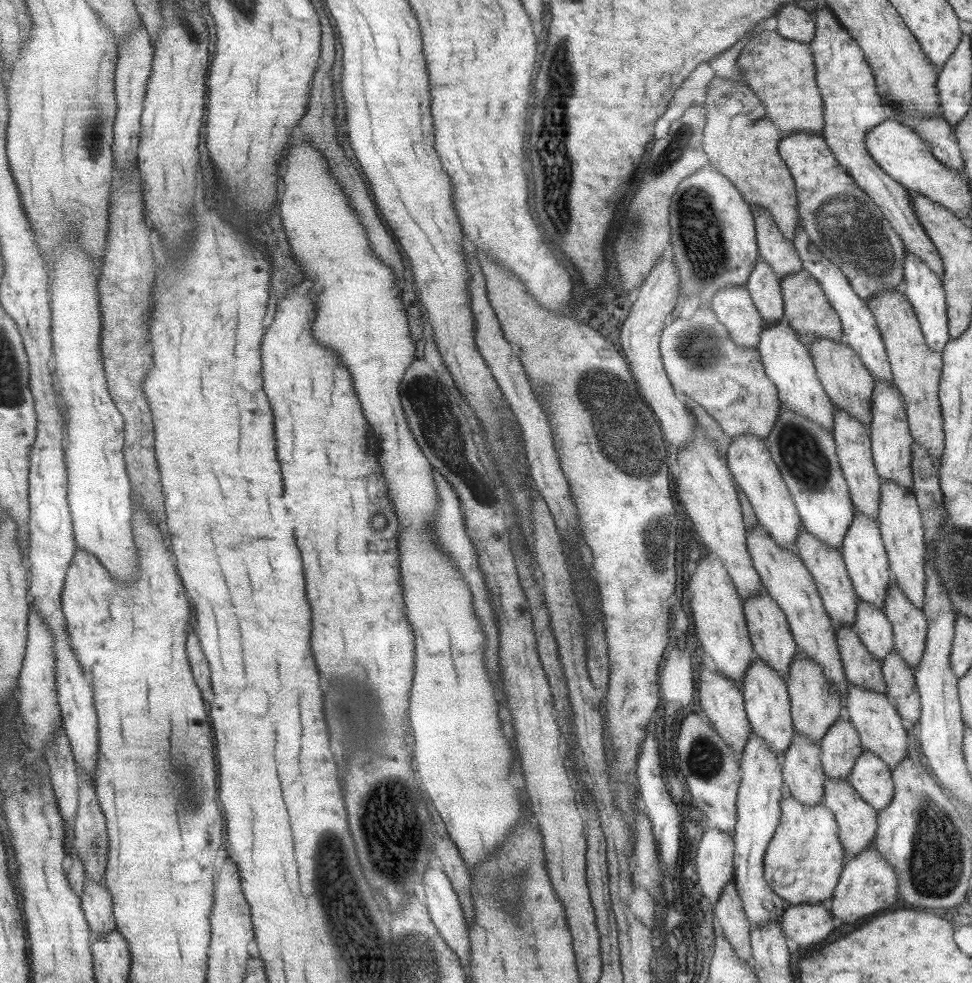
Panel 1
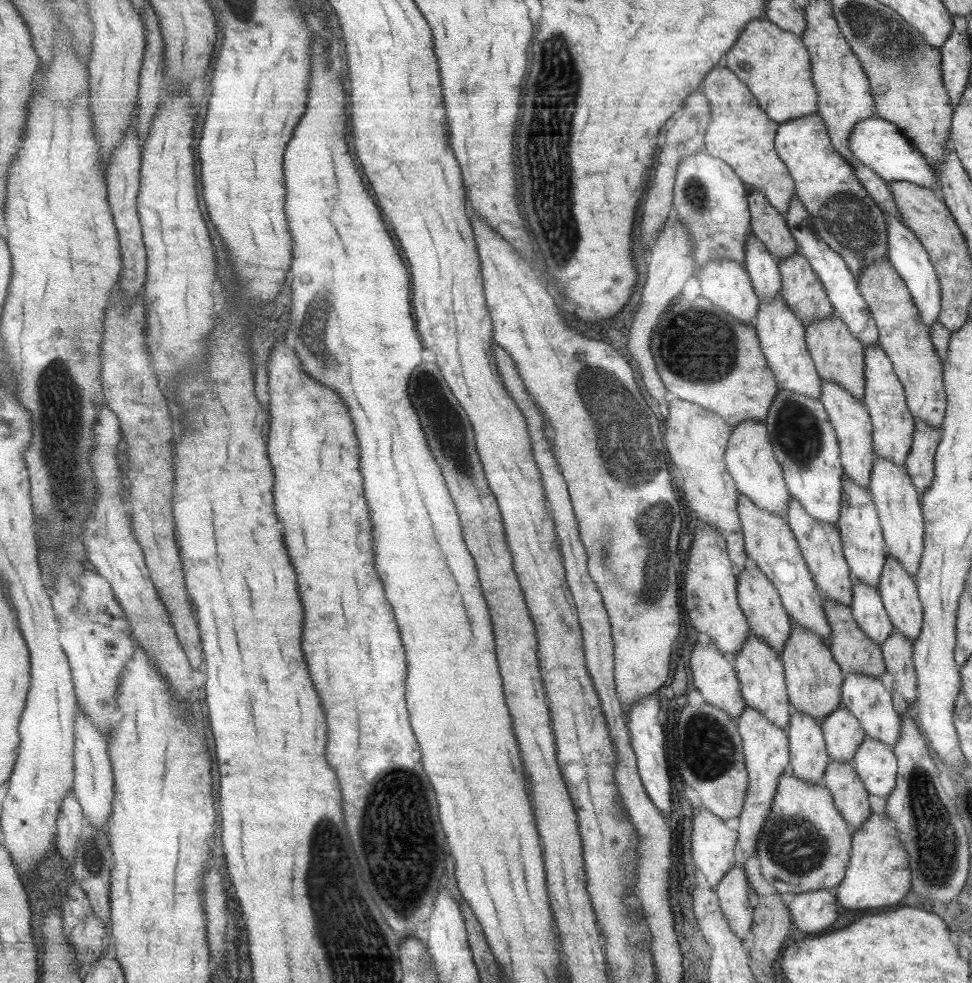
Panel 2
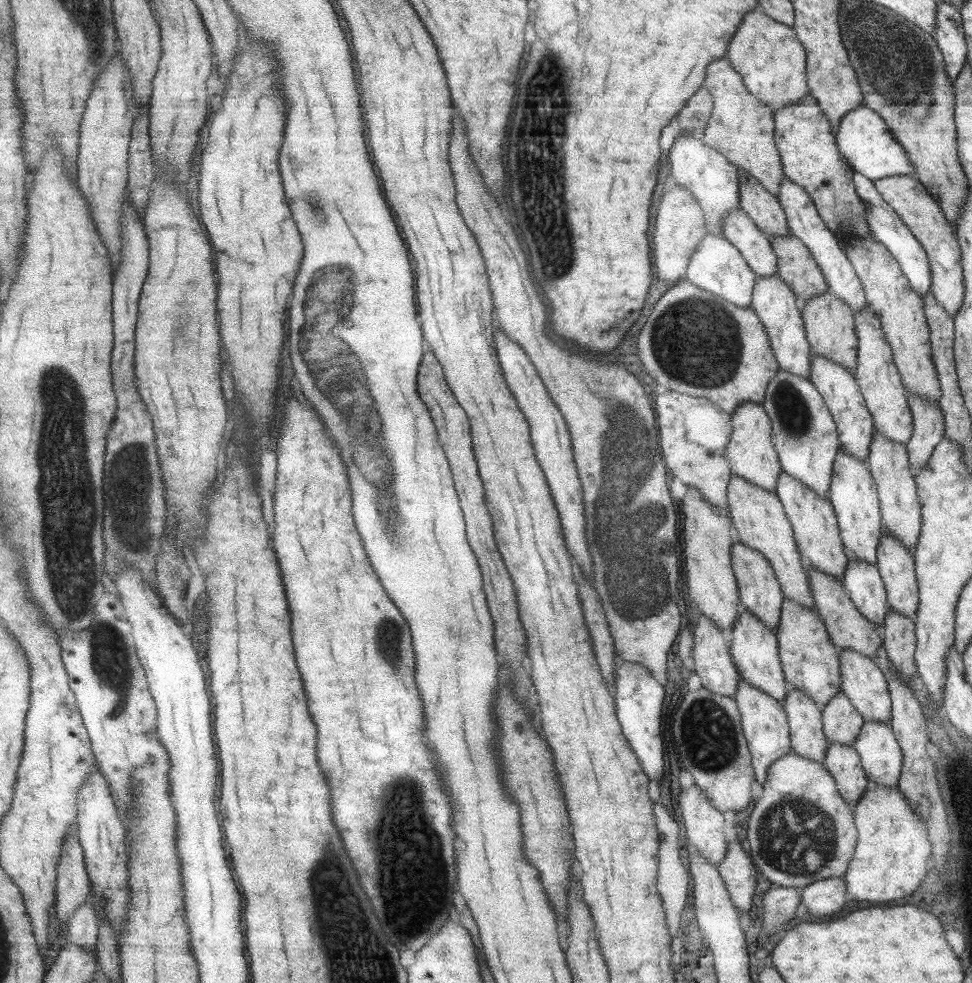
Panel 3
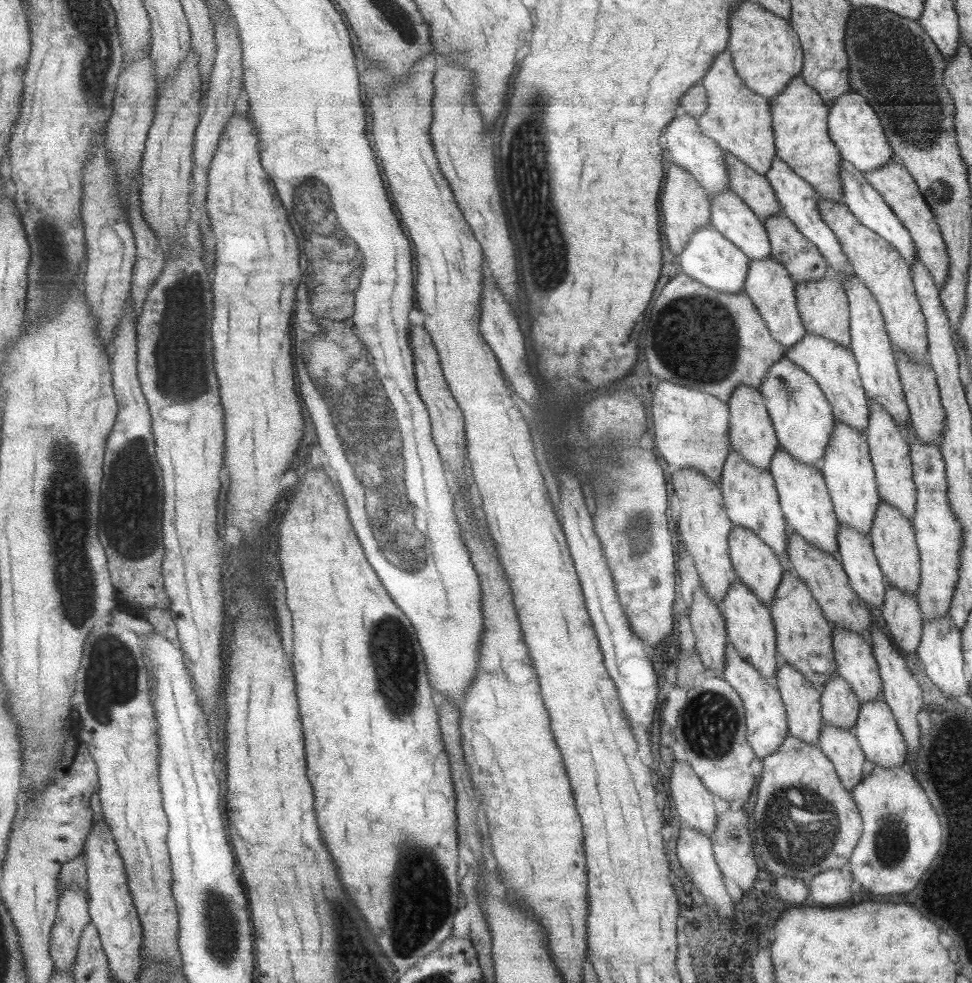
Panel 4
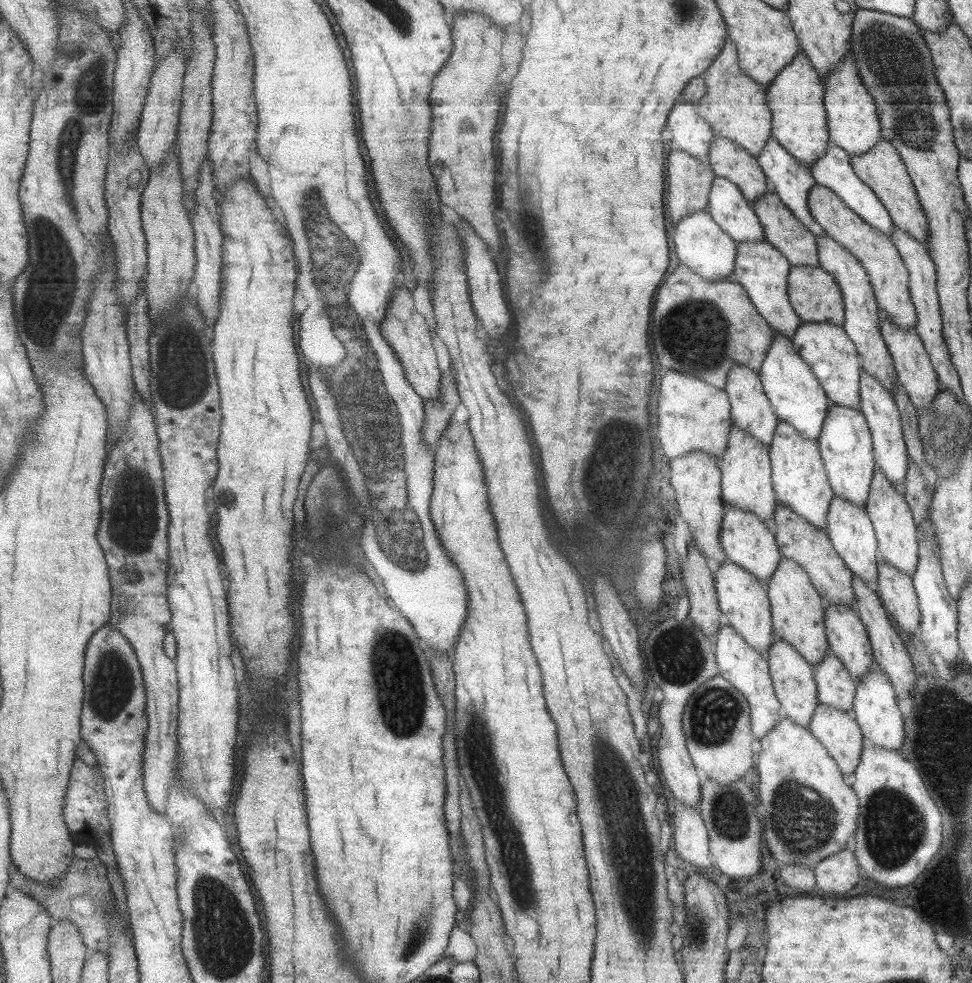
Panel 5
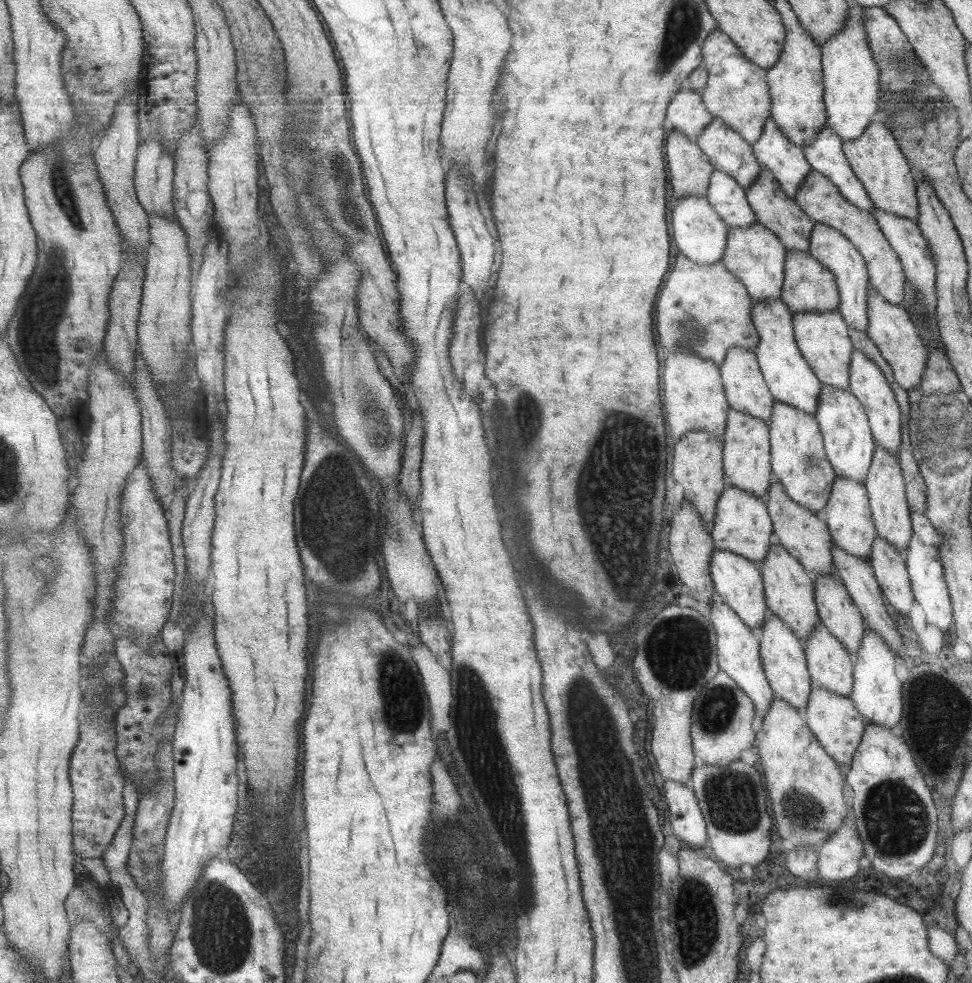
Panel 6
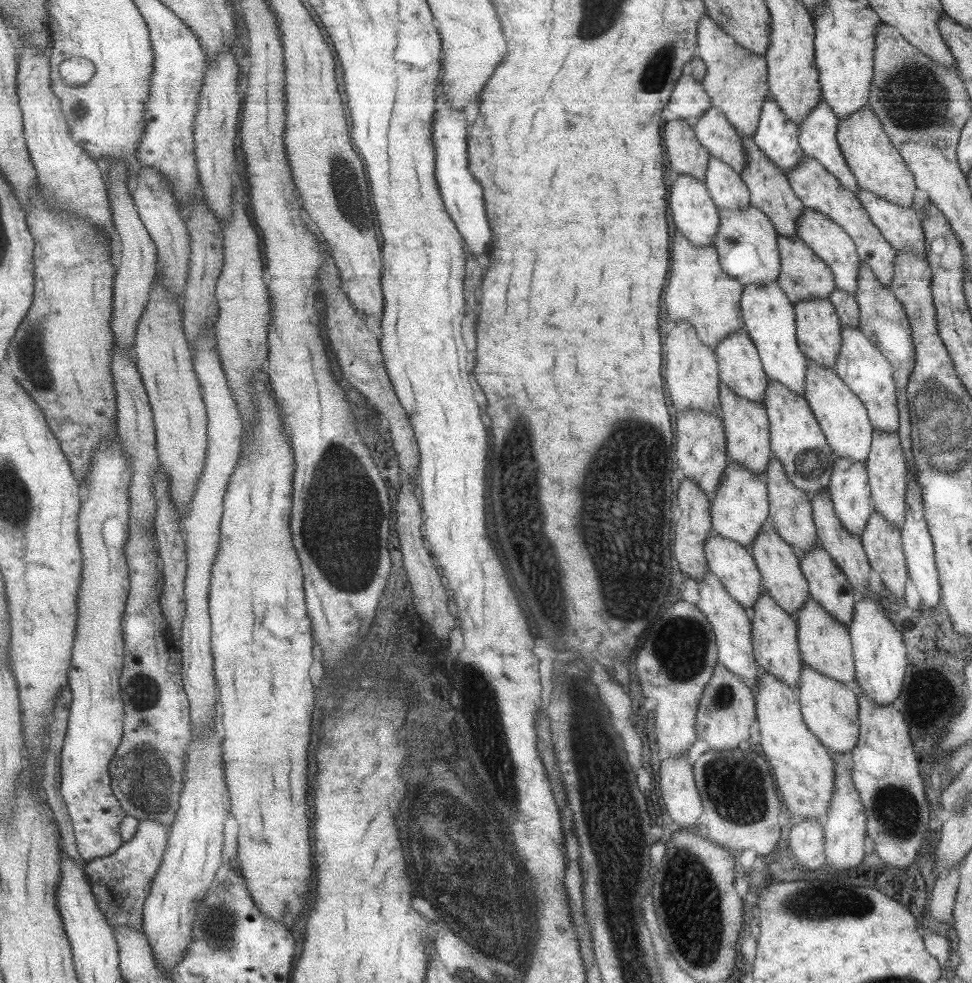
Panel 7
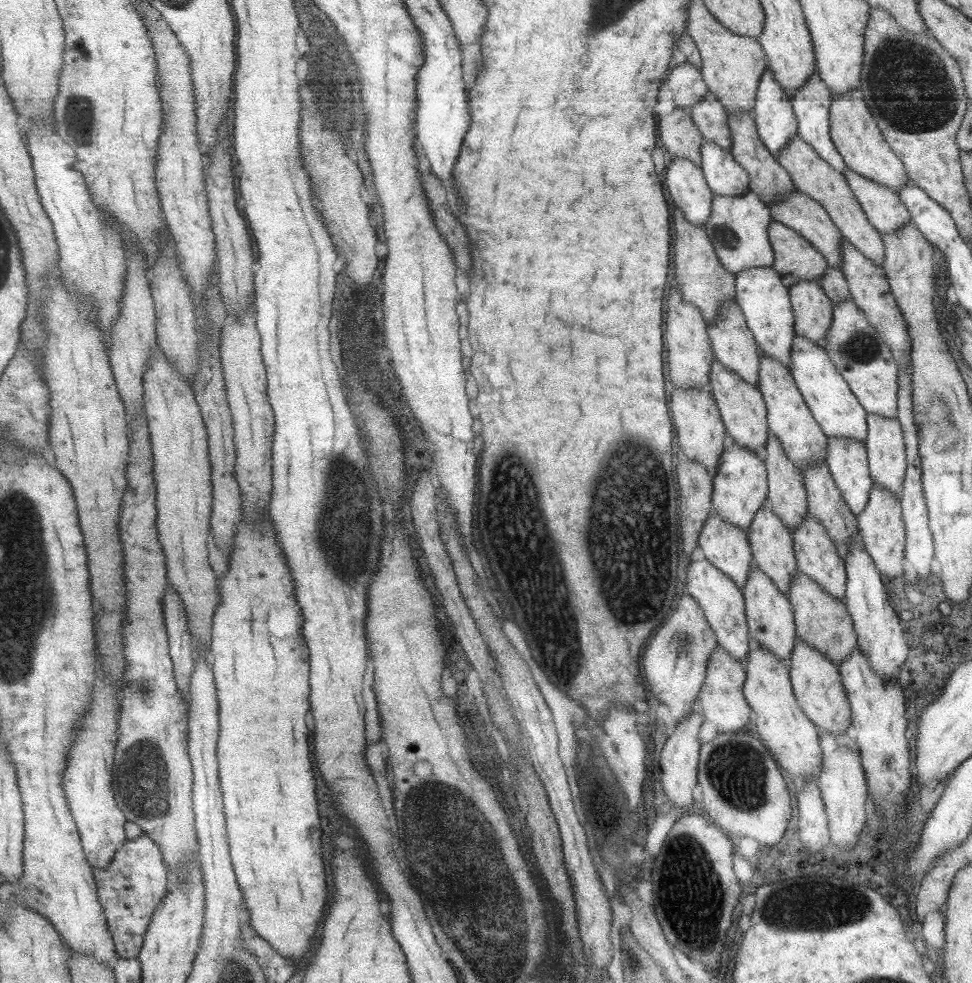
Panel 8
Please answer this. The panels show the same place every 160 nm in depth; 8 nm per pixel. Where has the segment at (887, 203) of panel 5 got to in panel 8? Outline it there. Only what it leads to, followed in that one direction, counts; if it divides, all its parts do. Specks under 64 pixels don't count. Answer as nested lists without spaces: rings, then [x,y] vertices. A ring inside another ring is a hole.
[[[859,87],[832,95],[828,108],[828,119],[830,139],[835,146],[835,151],[841,156],[849,170],[857,172],[859,176],[871,182],[877,182],[885,188],[893,189],[897,194],[901,186],[910,184],[903,164],[881,136],[881,131],[873,120]]]

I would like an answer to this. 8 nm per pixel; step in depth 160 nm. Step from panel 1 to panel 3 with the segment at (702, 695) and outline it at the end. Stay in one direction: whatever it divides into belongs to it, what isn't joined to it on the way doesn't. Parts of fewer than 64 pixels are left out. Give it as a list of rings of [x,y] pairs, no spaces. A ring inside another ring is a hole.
[[[699,613],[692,635],[693,670],[699,676],[702,687],[713,694],[734,698],[740,674],[730,658],[721,630]]]

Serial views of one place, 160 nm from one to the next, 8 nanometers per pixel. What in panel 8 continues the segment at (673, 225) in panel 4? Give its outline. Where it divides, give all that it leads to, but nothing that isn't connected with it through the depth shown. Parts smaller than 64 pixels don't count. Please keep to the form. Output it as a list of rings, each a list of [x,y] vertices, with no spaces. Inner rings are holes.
[[[674,107],[669,114],[656,115],[656,129],[667,159],[685,158],[701,168],[700,150],[704,138],[688,110]]]

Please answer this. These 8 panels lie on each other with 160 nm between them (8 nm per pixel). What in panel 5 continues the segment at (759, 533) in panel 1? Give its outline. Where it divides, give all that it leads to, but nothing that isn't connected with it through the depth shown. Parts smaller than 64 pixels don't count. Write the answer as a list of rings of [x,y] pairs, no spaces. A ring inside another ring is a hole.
[[[731,426],[725,450],[717,461],[723,502],[756,514],[763,522],[774,514],[776,496],[770,477],[768,446],[737,426]]]

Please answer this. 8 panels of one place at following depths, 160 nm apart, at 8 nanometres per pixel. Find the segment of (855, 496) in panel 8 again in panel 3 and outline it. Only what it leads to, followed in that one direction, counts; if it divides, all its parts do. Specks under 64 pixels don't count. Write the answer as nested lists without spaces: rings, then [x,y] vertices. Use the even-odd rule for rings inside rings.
[[[850,556],[841,576],[844,590],[855,608],[880,629],[888,604],[886,590],[875,564]]]

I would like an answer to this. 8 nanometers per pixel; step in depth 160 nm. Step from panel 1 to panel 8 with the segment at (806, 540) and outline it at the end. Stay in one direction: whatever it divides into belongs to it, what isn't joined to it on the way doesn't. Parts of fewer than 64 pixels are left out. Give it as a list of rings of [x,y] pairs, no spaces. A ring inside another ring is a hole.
[[[759,353],[757,374],[757,387],[766,406],[768,432],[779,439],[786,457],[801,470],[801,473],[809,465],[817,461],[825,461],[828,438],[812,417],[788,368],[778,360],[769,358],[765,353]]]

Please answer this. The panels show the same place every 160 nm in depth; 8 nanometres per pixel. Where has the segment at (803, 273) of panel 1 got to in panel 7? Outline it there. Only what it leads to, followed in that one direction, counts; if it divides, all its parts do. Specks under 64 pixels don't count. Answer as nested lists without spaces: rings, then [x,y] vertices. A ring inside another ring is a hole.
[[[739,134],[743,153],[747,157],[747,166],[745,170],[741,170],[739,177],[743,180],[750,194],[750,205],[757,210],[761,210],[769,221],[777,234],[783,236],[796,235],[796,222],[799,214],[803,212],[804,204],[797,198],[797,195],[790,188],[789,182],[785,174],[774,166],[771,160],[767,160],[761,150],[755,146],[751,135]]]

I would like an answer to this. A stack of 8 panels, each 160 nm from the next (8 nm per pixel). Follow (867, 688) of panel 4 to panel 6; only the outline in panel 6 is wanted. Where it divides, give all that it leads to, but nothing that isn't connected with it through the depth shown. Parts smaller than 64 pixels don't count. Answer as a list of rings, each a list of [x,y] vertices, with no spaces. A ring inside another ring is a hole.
[[[815,573],[812,579],[818,618],[825,630],[847,649],[847,654],[853,656],[866,629],[861,613],[835,573]]]

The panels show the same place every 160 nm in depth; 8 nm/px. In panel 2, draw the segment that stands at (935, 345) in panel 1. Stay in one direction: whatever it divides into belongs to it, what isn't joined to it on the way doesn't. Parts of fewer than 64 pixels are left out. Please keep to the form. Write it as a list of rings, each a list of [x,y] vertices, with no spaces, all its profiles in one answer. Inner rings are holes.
[[[885,213],[886,226],[886,258],[893,265],[899,278],[903,280],[905,287],[910,292],[914,305],[917,307],[920,319],[930,329],[933,321],[938,318],[940,311],[940,292],[936,270],[929,260],[927,251],[917,240],[917,237],[897,218]]]

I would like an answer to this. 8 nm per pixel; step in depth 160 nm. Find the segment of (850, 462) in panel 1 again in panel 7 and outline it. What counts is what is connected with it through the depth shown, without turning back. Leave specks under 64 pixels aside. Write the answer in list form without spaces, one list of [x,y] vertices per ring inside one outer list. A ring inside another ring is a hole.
[[[810,298],[792,307],[798,348],[807,359],[833,369],[842,327],[833,304],[828,298]]]

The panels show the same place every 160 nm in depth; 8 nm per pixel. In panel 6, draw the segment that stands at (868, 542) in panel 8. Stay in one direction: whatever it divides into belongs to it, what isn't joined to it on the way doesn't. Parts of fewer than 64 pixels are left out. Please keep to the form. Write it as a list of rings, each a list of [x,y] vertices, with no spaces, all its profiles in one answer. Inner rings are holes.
[[[875,537],[867,561],[872,566],[874,577],[885,600],[901,615],[907,616],[914,596],[903,553],[885,542],[885,539]]]

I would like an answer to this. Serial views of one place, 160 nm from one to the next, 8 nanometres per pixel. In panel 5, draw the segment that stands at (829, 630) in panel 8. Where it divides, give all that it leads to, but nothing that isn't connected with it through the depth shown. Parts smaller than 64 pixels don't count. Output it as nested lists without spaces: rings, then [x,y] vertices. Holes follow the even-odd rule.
[[[830,651],[815,664],[813,678],[818,703],[851,712],[857,681]]]

